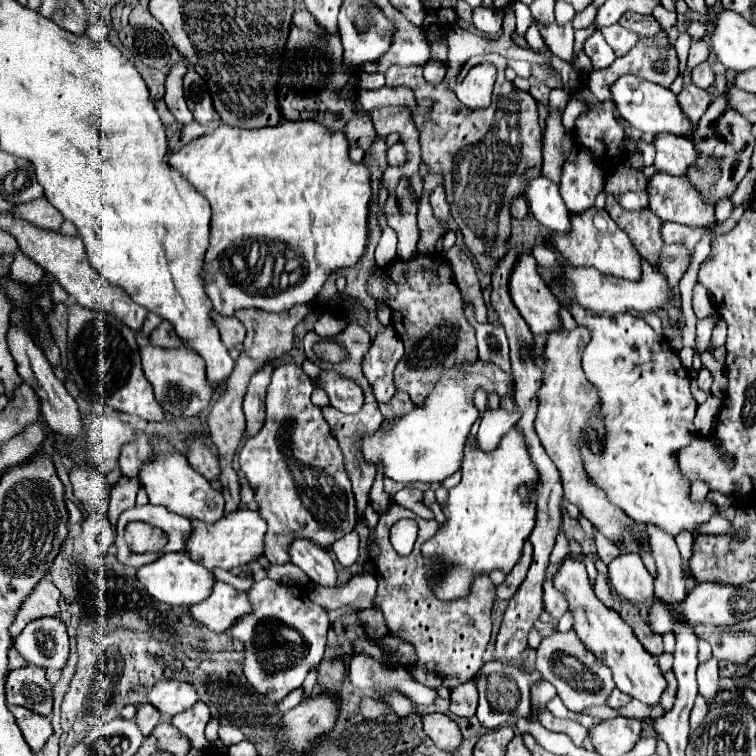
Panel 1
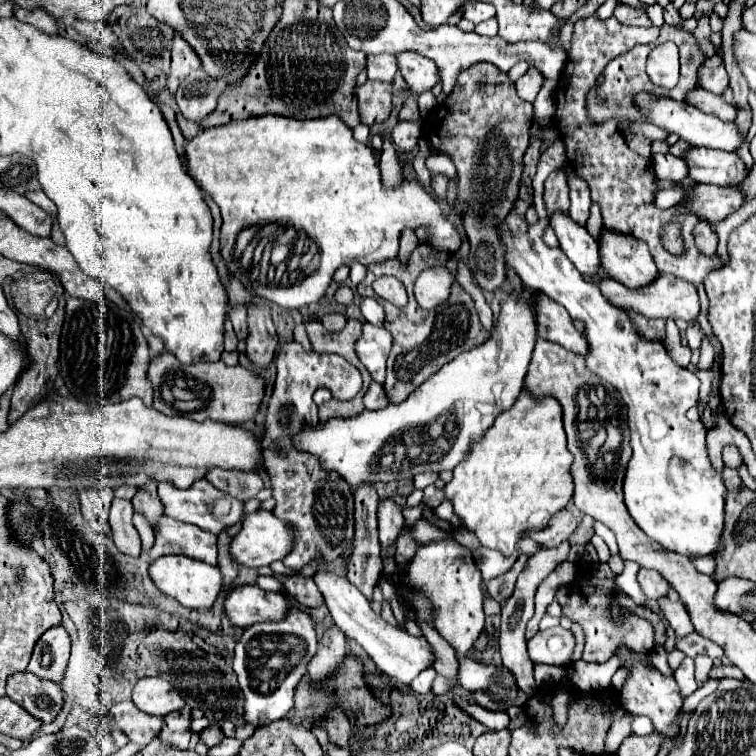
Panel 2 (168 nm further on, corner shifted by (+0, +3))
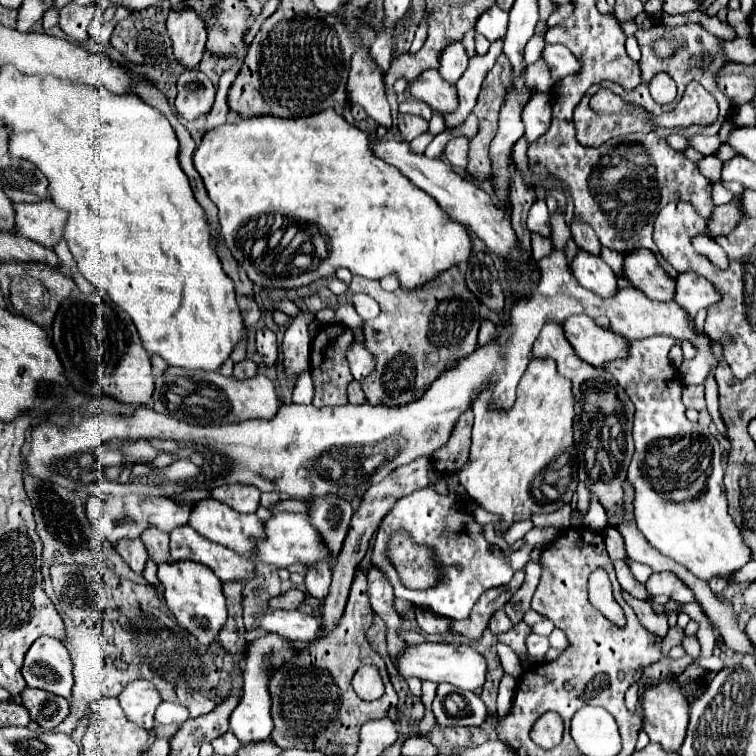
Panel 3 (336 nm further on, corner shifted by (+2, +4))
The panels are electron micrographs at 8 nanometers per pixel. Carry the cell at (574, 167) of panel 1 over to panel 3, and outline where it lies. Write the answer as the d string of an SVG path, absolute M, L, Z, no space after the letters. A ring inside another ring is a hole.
M572 220L570 228L572 228L572 238L574 238L574 242L578 244L580 250L584 250L588 254L594 254L594 256L600 256L602 246L598 242L598 236L594 234L594 230L586 222Z

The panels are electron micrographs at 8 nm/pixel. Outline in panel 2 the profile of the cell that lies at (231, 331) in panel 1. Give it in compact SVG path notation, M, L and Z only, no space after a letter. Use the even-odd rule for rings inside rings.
M238 305L238 307L230 309L230 319L232 319L232 325L234 325L236 337L244 341L246 335L248 335L248 325L246 325L246 307Z

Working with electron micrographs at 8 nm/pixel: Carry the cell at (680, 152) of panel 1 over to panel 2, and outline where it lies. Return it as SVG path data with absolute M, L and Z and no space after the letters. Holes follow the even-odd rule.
M690 147L682 159L688 165L688 177L696 183L712 185L738 185L746 179L746 167L736 153L720 149L698 149Z

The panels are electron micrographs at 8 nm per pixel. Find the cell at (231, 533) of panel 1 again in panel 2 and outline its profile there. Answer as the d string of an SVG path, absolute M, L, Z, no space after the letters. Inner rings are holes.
M260 509L256 513L250 513L250 515L244 517L242 529L230 541L230 555L236 563L256 569L256 567L262 567L262 565L270 565L272 561L280 561L284 555L288 555L292 541L294 541L292 529L284 521L276 519L270 511Z

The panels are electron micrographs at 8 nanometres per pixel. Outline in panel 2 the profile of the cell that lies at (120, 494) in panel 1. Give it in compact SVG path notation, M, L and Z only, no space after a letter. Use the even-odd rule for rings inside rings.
M128 499L112 501L112 509L110 509L112 539L114 539L114 545L118 547L118 551L132 555L132 557L140 557L140 553L142 553L140 537L132 525L132 513L134 513L132 501L128 501Z

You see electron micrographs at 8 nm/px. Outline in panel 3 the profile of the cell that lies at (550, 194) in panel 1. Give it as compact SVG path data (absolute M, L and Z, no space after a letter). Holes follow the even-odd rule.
M580 250L572 262L572 274L584 288L588 288L590 292L596 292L596 296L610 298L618 292L616 274L600 256L592 256Z

